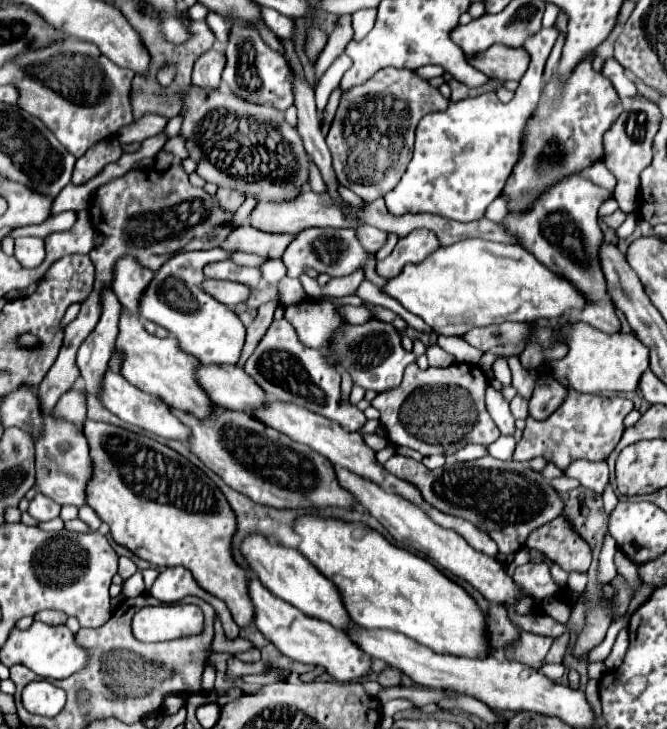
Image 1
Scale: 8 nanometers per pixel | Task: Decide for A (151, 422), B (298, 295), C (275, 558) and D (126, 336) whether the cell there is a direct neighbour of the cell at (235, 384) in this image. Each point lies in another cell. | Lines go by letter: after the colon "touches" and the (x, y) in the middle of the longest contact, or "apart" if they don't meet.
A: apart
B: apart
C: apart
D: touches (201, 386)

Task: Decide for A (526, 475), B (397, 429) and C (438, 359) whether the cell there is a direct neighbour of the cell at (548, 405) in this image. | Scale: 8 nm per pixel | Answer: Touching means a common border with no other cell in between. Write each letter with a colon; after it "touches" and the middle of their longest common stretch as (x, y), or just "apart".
A: apart
B: apart
C: apart

